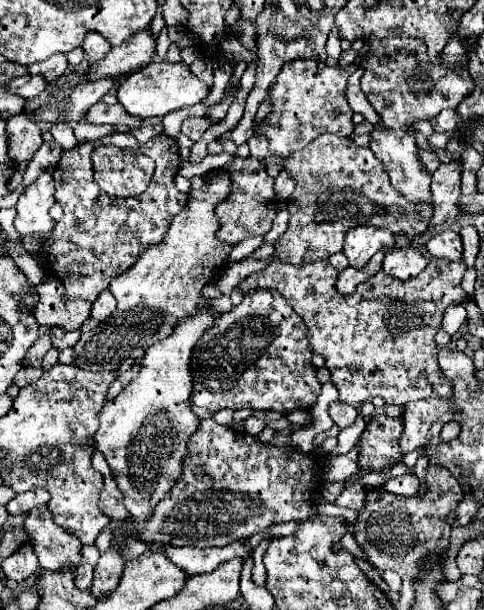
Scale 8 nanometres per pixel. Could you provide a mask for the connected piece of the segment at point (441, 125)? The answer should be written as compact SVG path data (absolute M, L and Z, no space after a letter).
M450 108L450 110L442 110L430 122L434 126L434 132L456 132L458 124L460 124L460 116L458 116L458 112L454 108Z

